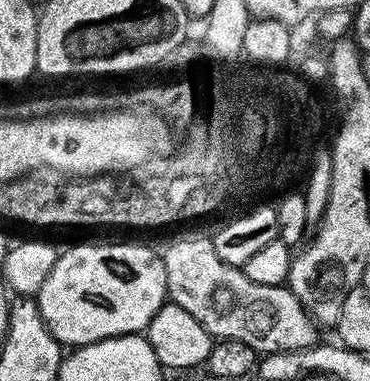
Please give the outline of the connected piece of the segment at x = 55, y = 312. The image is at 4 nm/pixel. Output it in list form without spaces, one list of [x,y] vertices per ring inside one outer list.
[[[77,244],[58,255],[35,299],[39,314],[43,314],[43,322],[55,339],[63,346],[81,348],[107,338],[144,333],[151,318],[155,318],[155,310],[167,302],[166,286],[161,257],[145,244]]]

